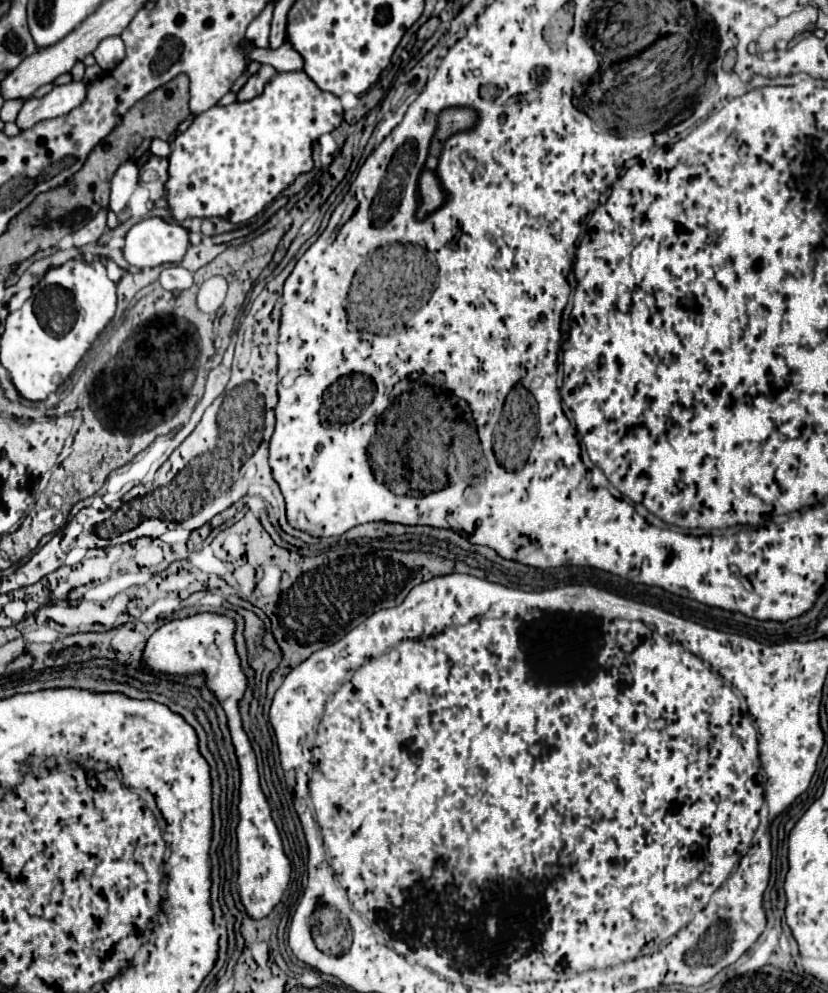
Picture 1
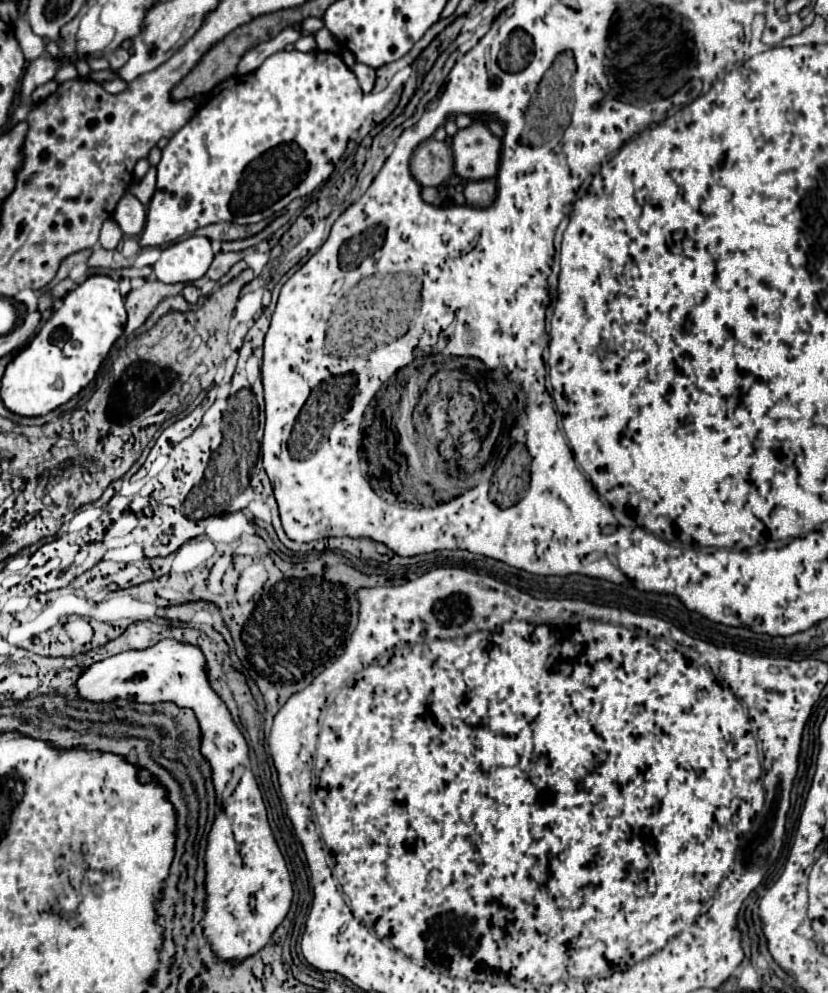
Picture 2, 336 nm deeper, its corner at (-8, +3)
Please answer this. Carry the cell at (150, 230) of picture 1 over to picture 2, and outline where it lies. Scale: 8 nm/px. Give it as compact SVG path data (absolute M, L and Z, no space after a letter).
M190 236L164 248L152 268L156 278L166 284L194 282L206 274L212 258L210 240L204 236Z

